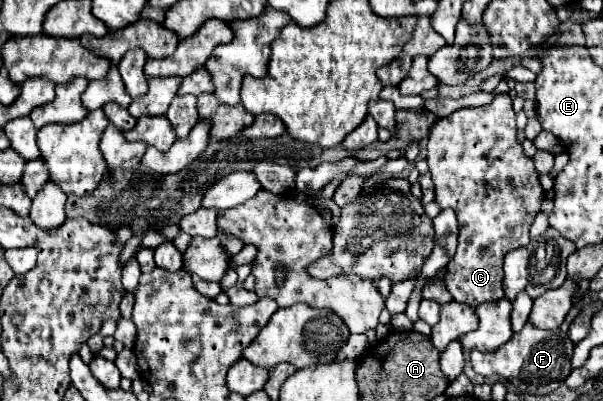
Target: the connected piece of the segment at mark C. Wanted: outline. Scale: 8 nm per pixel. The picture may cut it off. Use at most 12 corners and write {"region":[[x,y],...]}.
{"region":[[509,95],[437,119],[435,201],[459,221],[445,285],[505,297],[545,191]]}

